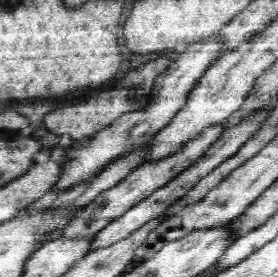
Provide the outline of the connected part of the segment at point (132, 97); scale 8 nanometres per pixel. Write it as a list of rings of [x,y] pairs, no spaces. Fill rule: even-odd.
[[[156,59],[144,67],[140,66],[138,71],[128,73],[122,81],[116,83],[114,89],[110,91],[94,91],[82,105],[72,105],[64,107],[58,111],[52,111],[44,117],[44,130],[51,131],[54,135],[70,135],[72,140],[83,140],[84,136],[93,136],[95,133],[106,129],[114,120],[122,117],[125,113],[130,113],[136,108],[142,108],[147,104],[151,88],[154,87],[154,79],[160,76],[171,61],[168,59]],[[90,103],[90,105],[86,105]]]

